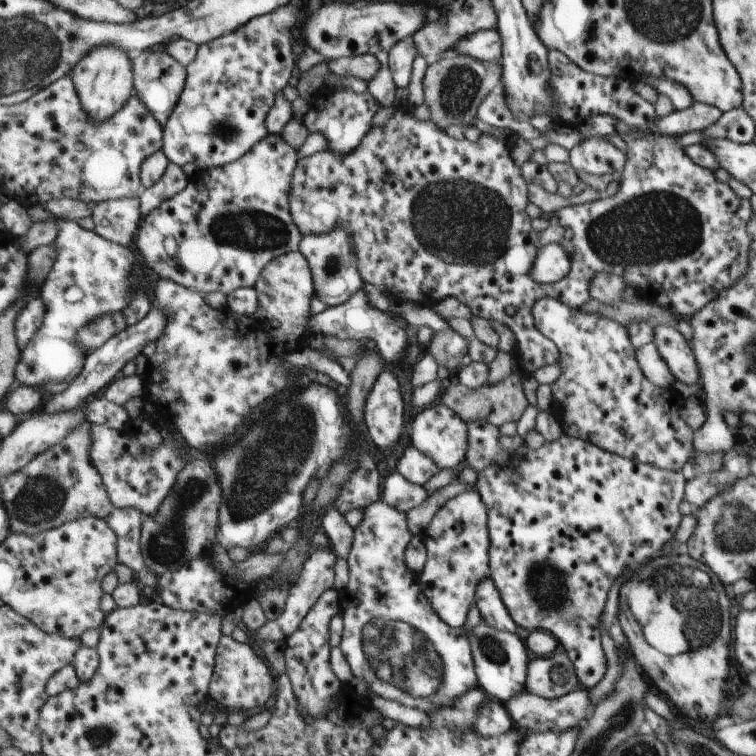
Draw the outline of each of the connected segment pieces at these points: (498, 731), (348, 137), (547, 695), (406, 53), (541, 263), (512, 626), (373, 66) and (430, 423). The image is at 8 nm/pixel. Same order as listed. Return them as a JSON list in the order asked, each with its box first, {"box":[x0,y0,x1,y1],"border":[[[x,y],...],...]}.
[{"box":[471,696,514,738],"border":[[[485,696],[477,708],[477,716],[471,730],[475,732],[475,737],[490,738],[510,732],[513,723],[514,720],[501,703]]]},{"box":[301,89,377,158],"border":[[[324,89],[312,97],[308,107],[301,119],[303,126],[310,133],[323,134],[323,138],[327,140],[325,150],[341,158],[343,154],[349,154],[357,149],[362,139],[370,132],[371,118],[377,110],[377,102],[367,91],[355,94],[350,89],[339,92]]]},{"box":[524,654,577,699],"border":[[[553,654],[529,662],[524,692],[543,699],[555,699],[571,693],[577,686],[577,672],[566,654]]]},{"box":[387,37,415,88],"border":[[[406,37],[390,47],[387,56],[387,67],[389,76],[395,84],[395,88],[405,88],[408,86],[411,74],[411,63],[415,56],[415,46],[413,38]]]},{"box":[527,243,570,284],"border":[[[550,243],[538,249],[534,265],[527,273],[529,280],[551,284],[564,278],[570,270],[570,256],[561,244]]]},{"box":[474,578,521,633],"border":[[[483,578],[483,581],[479,582],[474,606],[480,614],[480,618],[485,623],[489,623],[491,627],[511,633],[521,633],[517,624],[507,614],[502,600],[499,599],[498,591],[495,590],[495,586],[489,578]]]},{"box":[327,55,379,83],"border":[[[355,55],[348,58],[327,60],[329,73],[335,76],[355,76],[366,83],[375,76],[379,62],[374,55]]]},{"box":[409,403,467,470],"border":[[[439,403],[435,406],[426,407],[413,418],[409,442],[411,446],[415,447],[415,450],[419,450],[431,458],[439,470],[453,469],[463,461],[463,456],[465,456],[467,430],[455,412],[448,410]]]}]

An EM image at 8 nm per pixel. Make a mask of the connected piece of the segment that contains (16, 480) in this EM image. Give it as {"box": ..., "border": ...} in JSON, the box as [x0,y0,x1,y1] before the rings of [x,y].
{"box":[1,423,116,535],"border":[[[91,423],[73,430],[59,445],[39,454],[30,465],[15,472],[2,483],[1,493],[11,532],[35,535],[59,528],[67,522],[89,517],[105,519],[116,508],[110,500],[102,474],[91,460]]]}

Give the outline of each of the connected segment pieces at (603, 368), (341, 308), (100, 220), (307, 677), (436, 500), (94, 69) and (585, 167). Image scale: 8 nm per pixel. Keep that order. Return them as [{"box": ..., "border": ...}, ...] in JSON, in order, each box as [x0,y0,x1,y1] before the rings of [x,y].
[{"box":[531,295,694,472],"border":[[[541,295],[539,300],[535,300],[531,317],[543,339],[551,341],[558,351],[557,363],[561,366],[561,374],[550,385],[550,392],[554,403],[552,413],[561,424],[562,433],[634,462],[673,472],[681,471],[683,464],[694,457],[693,431],[677,414],[679,407],[673,402],[671,389],[657,388],[641,374],[635,351],[627,338],[627,329],[609,318],[587,314],[581,308],[570,308],[548,295]]]},{"box":[310,288,406,366],"border":[[[359,288],[358,293],[338,306],[329,306],[310,318],[310,326],[313,332],[325,334],[325,336],[335,336],[341,340],[359,340],[369,342],[372,348],[379,351],[380,358],[389,366],[397,366],[399,359],[405,350],[406,335],[401,326],[394,323],[393,315],[373,308],[367,302],[365,292]]]},{"box":[93,198,142,246],"border":[[[123,198],[97,203],[93,216],[95,233],[121,246],[135,244],[142,223],[142,203],[139,198]]]},{"box":[280,588,341,718],"border":[[[332,588],[318,598],[298,630],[291,634],[284,644],[280,645],[283,659],[285,659],[284,674],[299,702],[299,711],[307,718],[323,716],[327,710],[331,710],[335,706],[335,700],[339,694],[341,683],[331,671],[328,653],[329,620],[331,620],[331,616],[336,615],[338,615],[338,594]]]},{"box":[405,481,477,537],"border":[[[452,481],[447,486],[435,490],[430,497],[417,506],[410,512],[405,513],[405,520],[407,520],[407,530],[409,534],[415,537],[423,537],[424,531],[426,530],[431,518],[433,518],[435,512],[448,500],[457,496],[461,490],[465,488],[471,488],[477,491],[475,485],[469,486],[465,482]]]},{"box":[72,46,136,122],"border":[[[101,46],[87,54],[72,71],[72,79],[79,98],[93,122],[107,122],[121,112],[127,102],[136,95],[134,86],[134,64],[132,56],[117,46]]]},{"box":[567,136,626,175],"border":[[[586,136],[568,151],[567,163],[575,173],[603,175],[621,172],[626,156],[603,136]]]}]

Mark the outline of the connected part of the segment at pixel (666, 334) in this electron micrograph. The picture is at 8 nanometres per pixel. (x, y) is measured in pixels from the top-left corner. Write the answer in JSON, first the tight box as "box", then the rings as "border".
{"box":[652,326,699,384],"border":[[[657,326],[653,332],[652,342],[674,379],[685,384],[697,383],[699,372],[696,358],[685,338],[671,326]]]}

